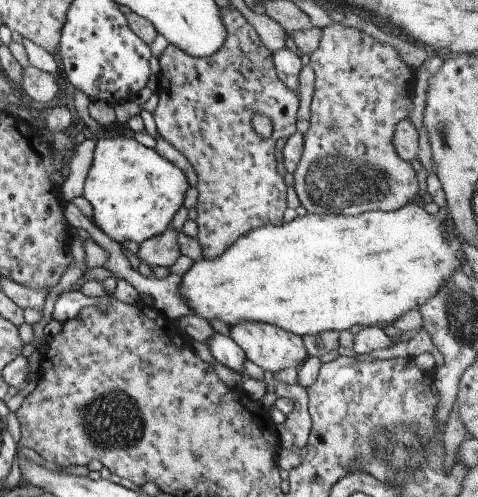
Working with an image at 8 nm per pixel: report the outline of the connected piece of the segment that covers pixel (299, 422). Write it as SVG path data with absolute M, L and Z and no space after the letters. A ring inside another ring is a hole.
M275 381L276 397L289 398L293 408L281 424L273 424L278 443L282 448L297 449L306 446L310 432L311 419L307 412L307 393L299 384L283 384Z

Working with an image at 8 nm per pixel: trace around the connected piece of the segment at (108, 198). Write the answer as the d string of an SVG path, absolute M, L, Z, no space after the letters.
M122 134L96 142L82 197L91 204L93 222L100 231L119 244L124 240L139 244L171 226L171 219L182 206L187 185L185 174L177 166L161 158L153 148Z

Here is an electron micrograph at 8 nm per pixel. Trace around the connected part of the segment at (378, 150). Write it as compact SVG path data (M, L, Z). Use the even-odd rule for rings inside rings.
M331 22L329 26L325 26L321 30L321 38L319 45L311 54L309 54L308 66L314 74L314 88L309 104L309 129L302 137L302 145L305 150L293 170L293 187L299 204L309 213L312 214L343 214L356 216L365 211L395 211L411 202L415 198L415 194L422 188L421 180L416 179L416 173L411 169L409 163L403 162L397 158L391 138L393 138L393 130L399 120L404 120L412 110L412 99L414 98L413 84L416 82L414 71L408 68L389 44L381 44L367 36L360 30L355 28L346 28L339 23Z

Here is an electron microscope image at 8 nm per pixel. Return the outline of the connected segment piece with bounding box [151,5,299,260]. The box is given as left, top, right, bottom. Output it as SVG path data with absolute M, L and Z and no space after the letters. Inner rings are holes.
M231 5L225 6L225 8L220 8L221 21L225 26L225 31L227 36L221 48L212 56L207 56L207 58L191 58L187 54L183 54L183 50L179 48L173 48L173 46L168 45L161 55L158 57L159 72L156 74L156 79L158 81L157 95L158 104L152 111L152 123L154 124L154 132L165 141L167 144L172 146L176 151L179 152L191 165L195 175L197 176L197 184L195 189L197 190L195 211L197 216L194 220L197 226L197 234L195 234L196 240L198 241L199 247L202 251L202 257L207 258L207 260L213 260L215 256L221 256L223 250L227 250L227 246L237 240L239 236L245 236L247 232L251 232L253 228L259 228L260 225L265 224L280 224L283 218L283 212L285 212L285 184L283 183L282 177L276 173L276 161L274 158L275 154L275 142L277 140L287 141L287 138L296 132L295 130L295 118L297 117L297 106L299 106L299 94L298 92L291 92L287 90L275 74L273 62L271 60L272 54L259 42L259 36L255 34L253 28L247 24L245 18L233 8ZM253 114L265 114L265 118L269 118L271 122L271 127L273 132L268 138L259 138L253 130L251 130L251 116Z

